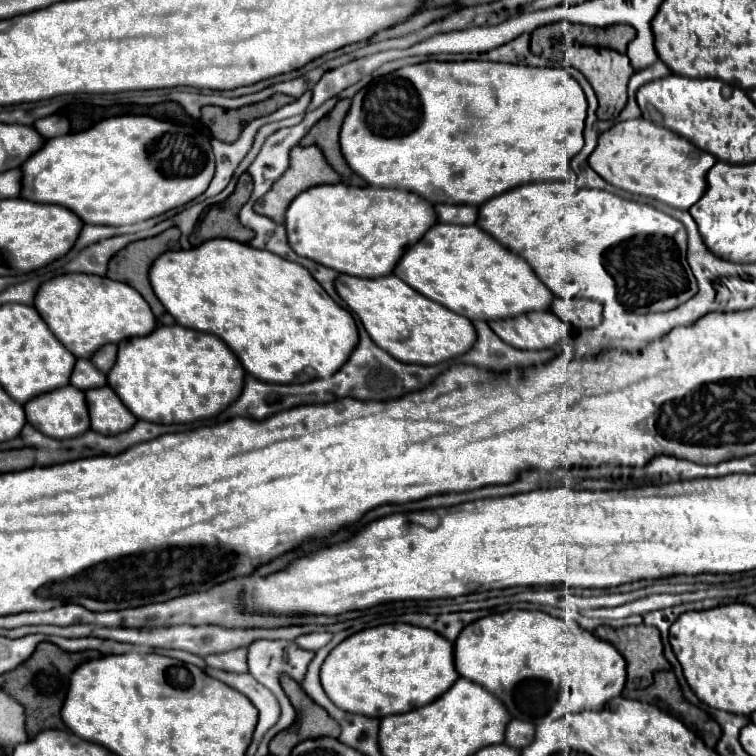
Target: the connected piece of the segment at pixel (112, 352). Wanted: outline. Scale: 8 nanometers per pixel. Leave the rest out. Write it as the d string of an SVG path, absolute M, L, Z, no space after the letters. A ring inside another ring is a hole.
M108 344L108 346L100 348L90 360L94 362L94 366L96 366L100 372L106 374L106 372L114 366L114 362L116 362L116 352L118 352L116 344Z

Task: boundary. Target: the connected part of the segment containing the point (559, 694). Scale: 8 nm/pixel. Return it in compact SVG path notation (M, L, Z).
M508 610L508 612L502 612L502 614L492 614L492 616L486 616L486 618L480 618L472 624L468 624L464 628L464 632L460 632L458 640L454 642L454 664L456 664L456 670L462 678L468 678L476 684L480 684L482 688L486 688L488 692L492 692L506 708L508 712L512 714L512 718L518 718L518 720L524 720L524 722L532 722L532 724L542 724L542 722L552 722L552 720L558 720L560 716L564 714L570 714L570 712L584 712L584 710L594 710L594 712L600 712L608 700L620 696L622 688L624 688L624 682L626 682L626 662L624 658L620 656L620 652L596 638L592 632L580 628L574 620L562 620L562 618L556 618L556 616L548 616L544 612L538 612L538 610Z

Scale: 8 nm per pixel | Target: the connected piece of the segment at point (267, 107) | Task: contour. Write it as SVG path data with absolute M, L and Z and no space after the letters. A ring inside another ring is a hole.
M274 94L270 100L262 100L260 104L244 106L240 110L224 110L218 106L204 106L202 108L202 122L210 130L210 134L222 142L234 142L244 128L244 124L264 116L272 114L274 110L290 104L290 96Z

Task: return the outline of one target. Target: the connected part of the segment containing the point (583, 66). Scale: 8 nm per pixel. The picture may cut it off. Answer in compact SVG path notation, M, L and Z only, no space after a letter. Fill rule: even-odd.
M570 46L566 48L566 60L570 62L570 66L574 66L576 70L580 70L586 80L590 82L590 86L596 92L598 98L598 118L600 120L614 120L618 118L620 110L626 104L626 84L628 78L634 74L634 68L628 60L628 56L610 50L610 48L600 48L600 46Z

